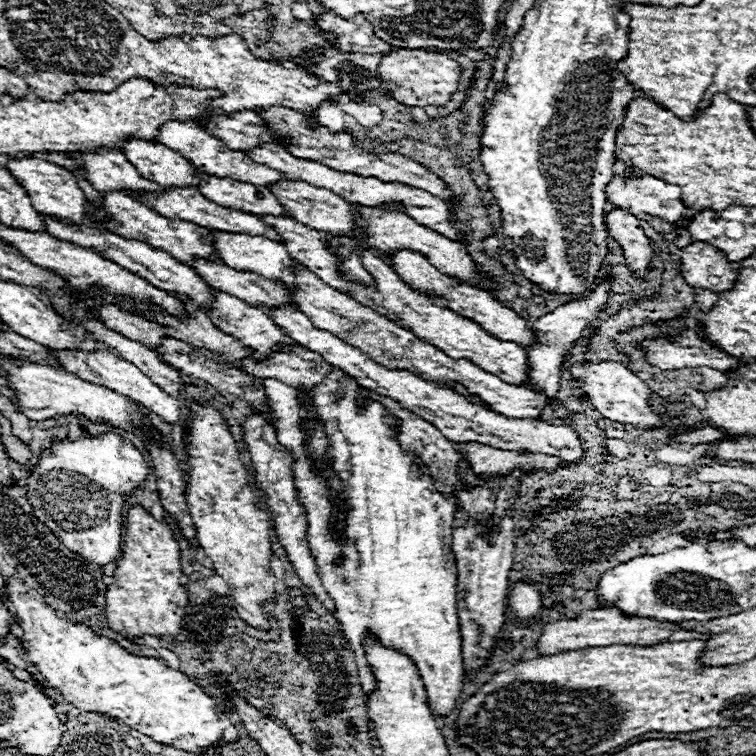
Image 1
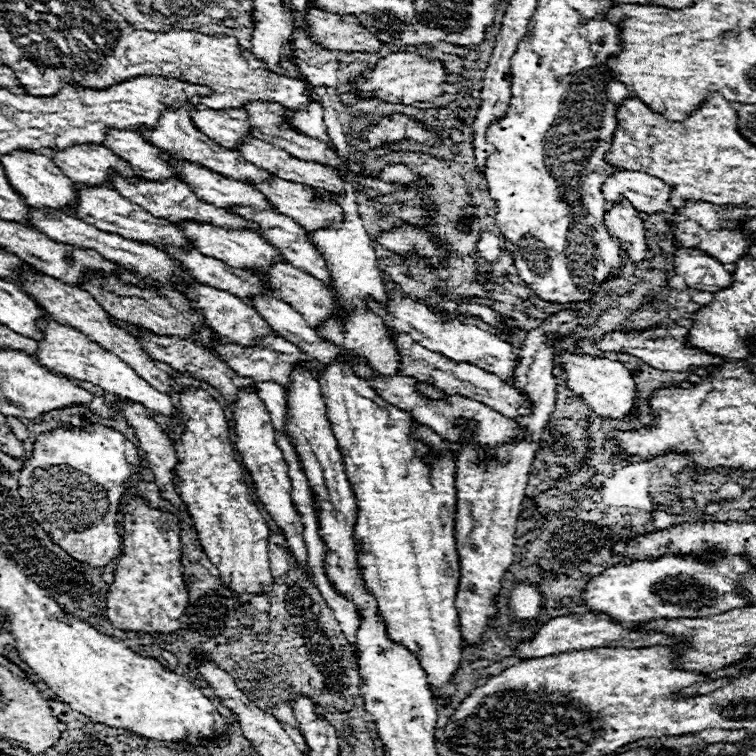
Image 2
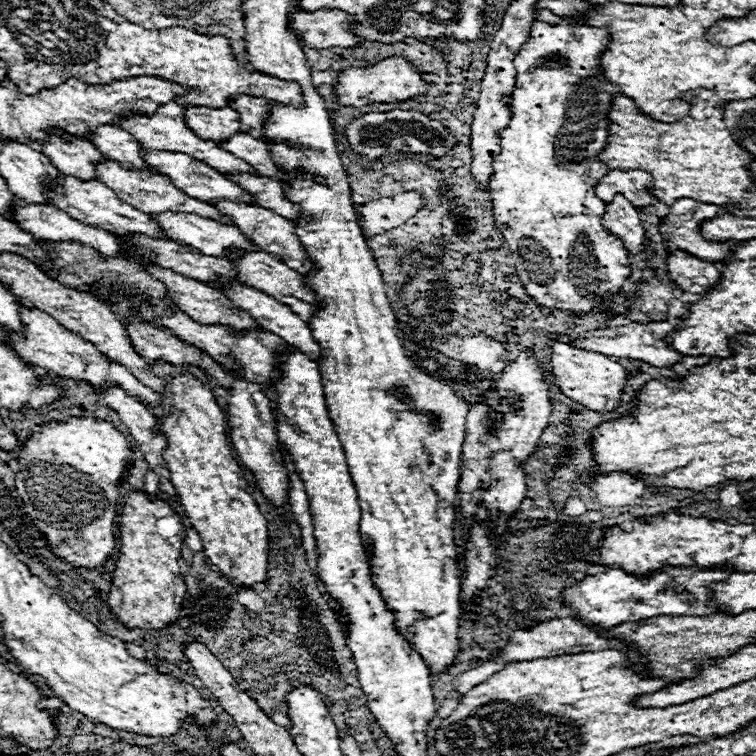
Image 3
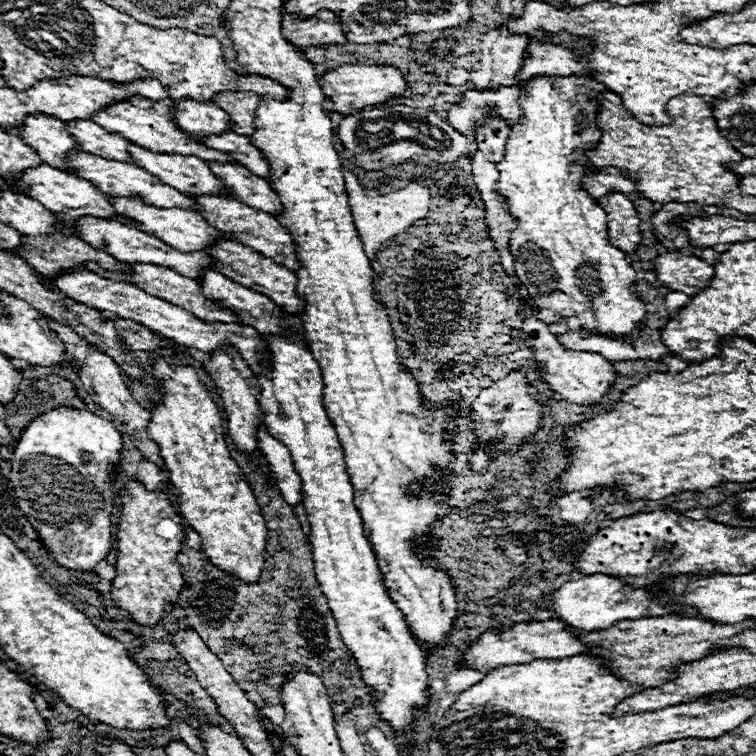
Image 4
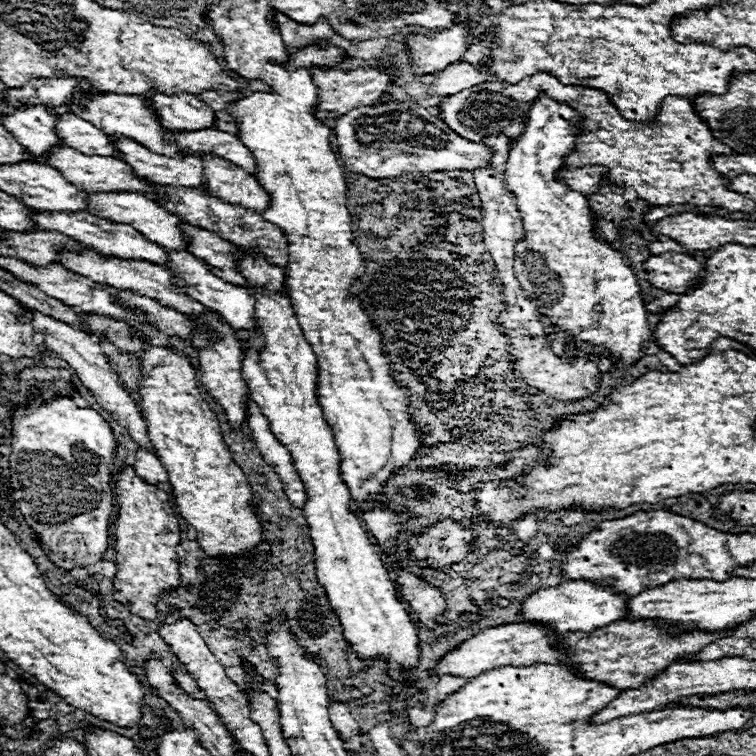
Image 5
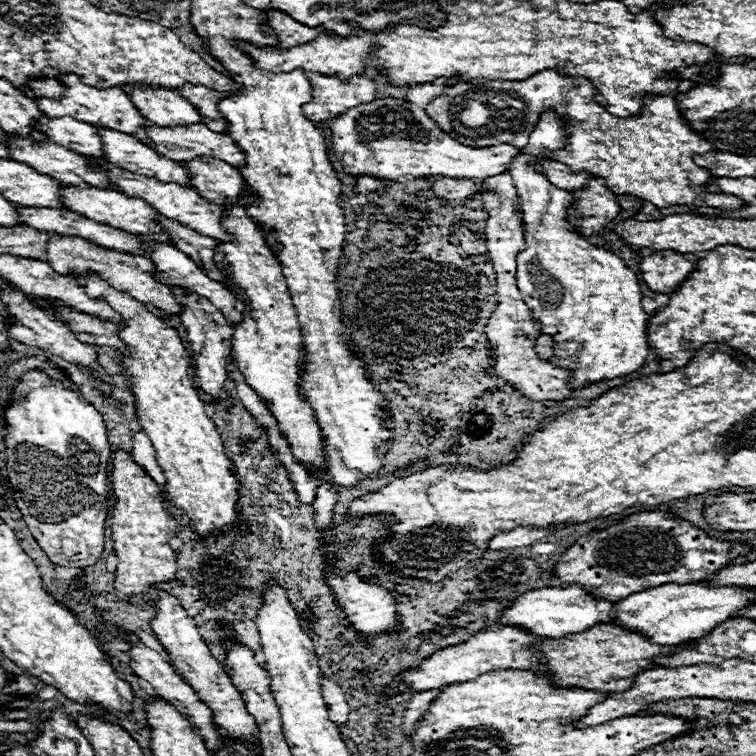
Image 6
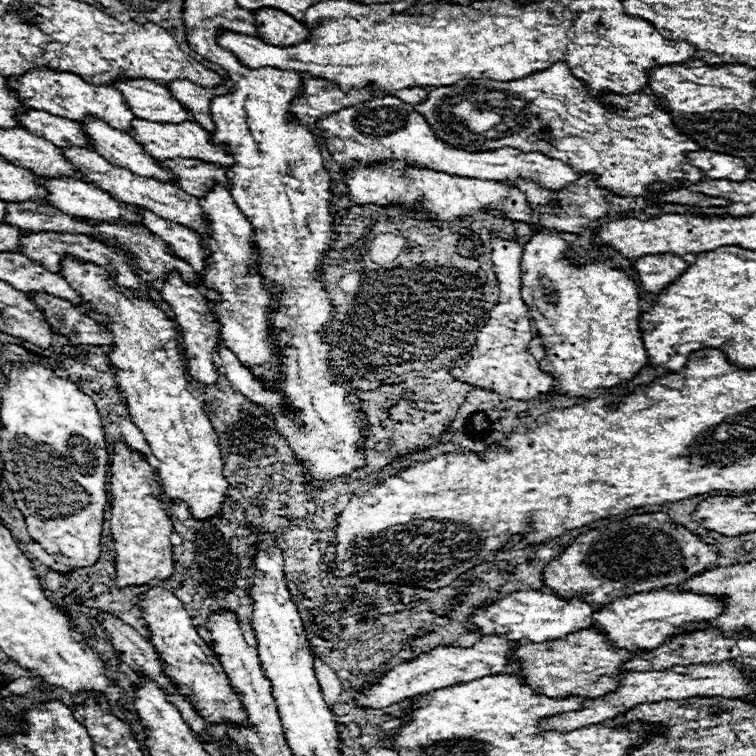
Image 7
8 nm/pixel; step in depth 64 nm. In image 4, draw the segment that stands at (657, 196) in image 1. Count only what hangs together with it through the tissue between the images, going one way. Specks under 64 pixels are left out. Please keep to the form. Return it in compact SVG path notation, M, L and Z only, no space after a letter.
M612 166L602 168L598 174L586 174L584 186L596 200L608 196L610 192L624 192L628 198L630 196L640 198L636 182L632 182L626 172L620 172L618 168L612 168Z

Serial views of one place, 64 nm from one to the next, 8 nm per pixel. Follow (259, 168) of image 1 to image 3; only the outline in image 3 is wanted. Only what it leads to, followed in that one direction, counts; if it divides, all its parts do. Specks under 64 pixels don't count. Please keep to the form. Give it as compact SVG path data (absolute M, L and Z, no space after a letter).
M168 102L162 104L154 116L130 116L128 120L124 120L122 124L118 124L120 128L128 130L136 140L140 140L140 144L144 144L144 148L152 148L152 150L160 150L160 148L168 148L168 152L188 152L188 156L196 156L196 160L204 160L204 164L212 164L212 168L216 168L218 172L252 172L250 164L240 160L238 156L222 150L216 142L212 140L202 140L198 138L184 120L184 106L176 104L176 102Z

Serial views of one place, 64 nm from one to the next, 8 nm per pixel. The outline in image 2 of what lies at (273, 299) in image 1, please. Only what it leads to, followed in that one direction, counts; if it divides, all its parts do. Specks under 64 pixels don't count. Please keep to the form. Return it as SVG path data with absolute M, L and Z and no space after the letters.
M166 248L166 252L174 260L178 260L190 272L190 276L194 276L204 284L212 284L214 288L224 288L226 292L232 292L238 298L268 294L268 288L264 288L264 280L260 280L260 276L252 276L252 272L248 270L232 268L222 260L200 254L198 250L186 252L178 248Z

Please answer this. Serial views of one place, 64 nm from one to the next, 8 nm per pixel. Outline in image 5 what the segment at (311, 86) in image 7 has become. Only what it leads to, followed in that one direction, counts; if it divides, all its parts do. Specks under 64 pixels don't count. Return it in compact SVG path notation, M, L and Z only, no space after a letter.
M364 66L352 70L342 70L342 68L312 70L312 78L314 84L318 86L318 98L320 98L320 104L316 108L318 118L338 118L354 108L372 106L382 98L382 94L392 84L392 78L386 72L380 72L376 68L364 68Z

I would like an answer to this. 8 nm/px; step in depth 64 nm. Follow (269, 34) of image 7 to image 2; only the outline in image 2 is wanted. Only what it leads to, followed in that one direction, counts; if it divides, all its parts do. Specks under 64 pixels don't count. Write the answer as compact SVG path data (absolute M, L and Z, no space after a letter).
M312 8L304 20L308 22L306 30L312 40L320 42L328 50L340 52L378 52L382 42L368 32L356 16L342 16Z

